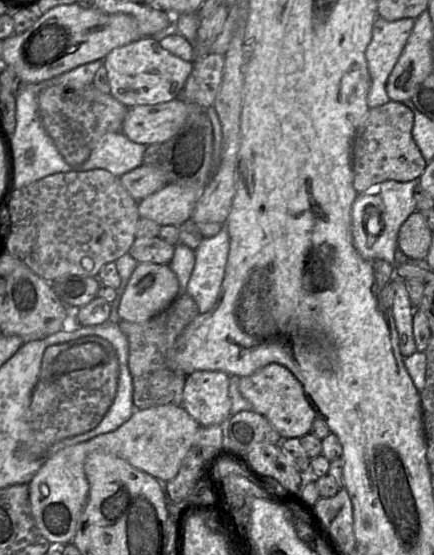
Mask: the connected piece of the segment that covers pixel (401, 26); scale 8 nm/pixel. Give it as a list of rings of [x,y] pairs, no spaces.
[[[381,17],[375,19],[371,40],[365,50],[370,76],[367,95],[369,109],[384,105],[390,100],[386,93],[387,79],[406,45],[414,22],[413,18],[395,21]]]

